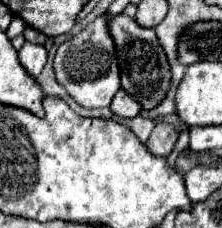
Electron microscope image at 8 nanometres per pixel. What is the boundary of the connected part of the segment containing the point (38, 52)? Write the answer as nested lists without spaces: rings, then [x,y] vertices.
[[[25,42],[23,48],[19,50],[19,60],[23,64],[23,68],[33,76],[37,78],[47,62],[47,50],[45,46],[39,46],[39,44],[31,44],[31,42]]]

